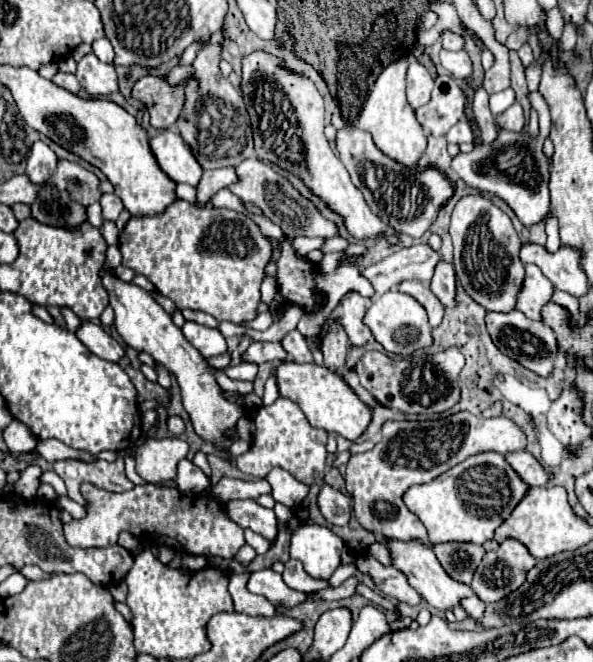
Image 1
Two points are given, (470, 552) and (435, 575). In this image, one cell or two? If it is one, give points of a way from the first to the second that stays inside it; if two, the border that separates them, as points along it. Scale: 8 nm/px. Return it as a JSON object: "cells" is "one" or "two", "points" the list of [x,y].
{"cells":"two","points":[[431,546],[440,565],[442,565],[444,571],[452,579],[460,581],[460,583],[471,584]]}

